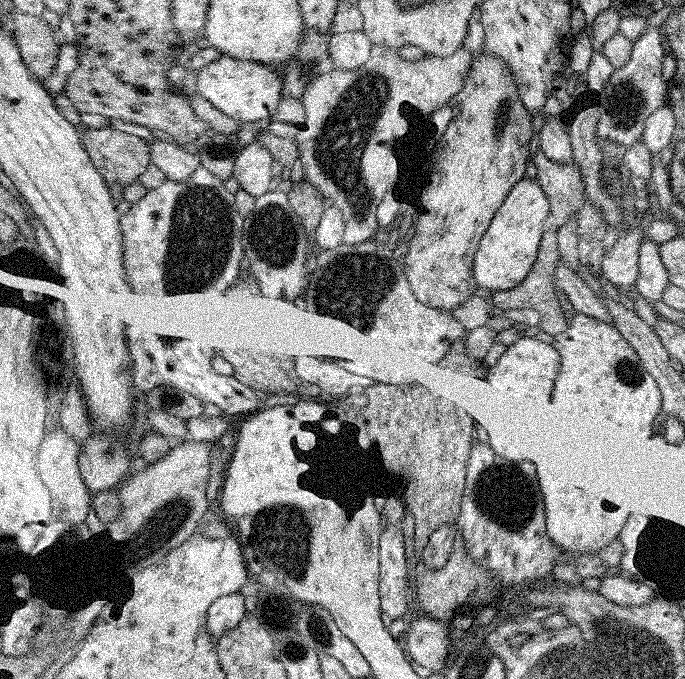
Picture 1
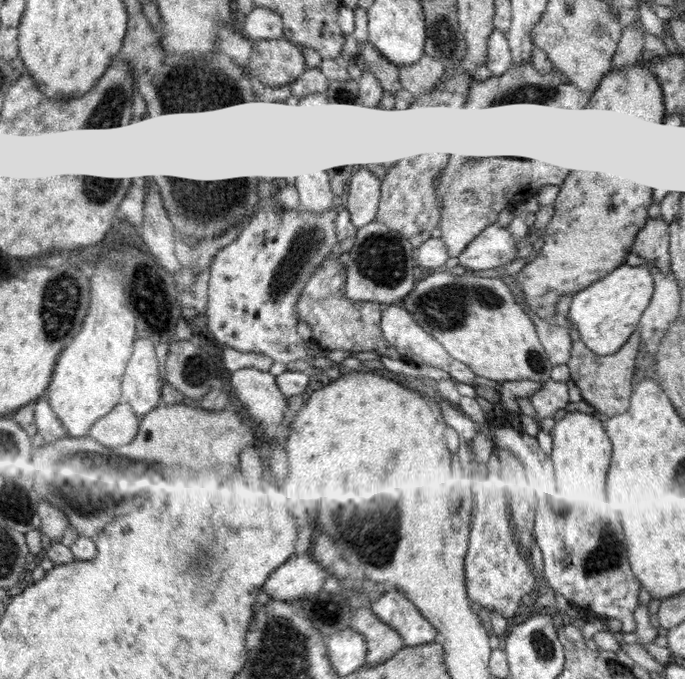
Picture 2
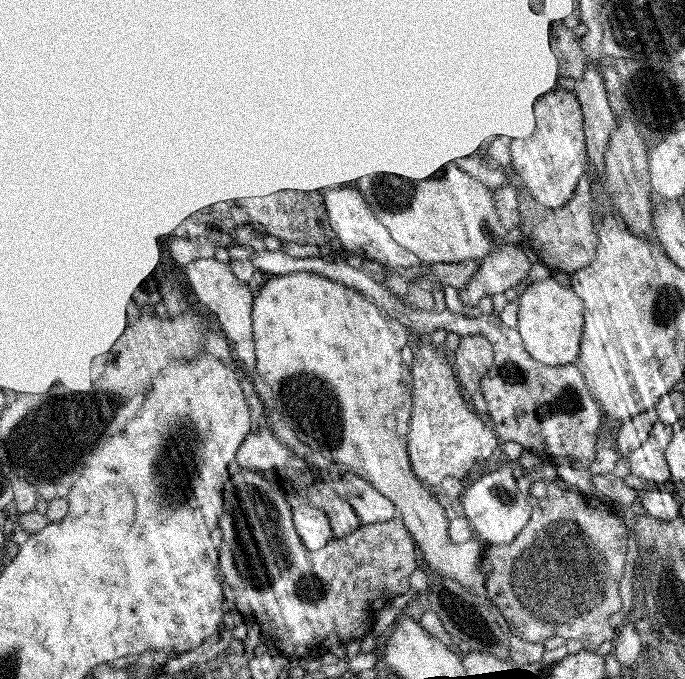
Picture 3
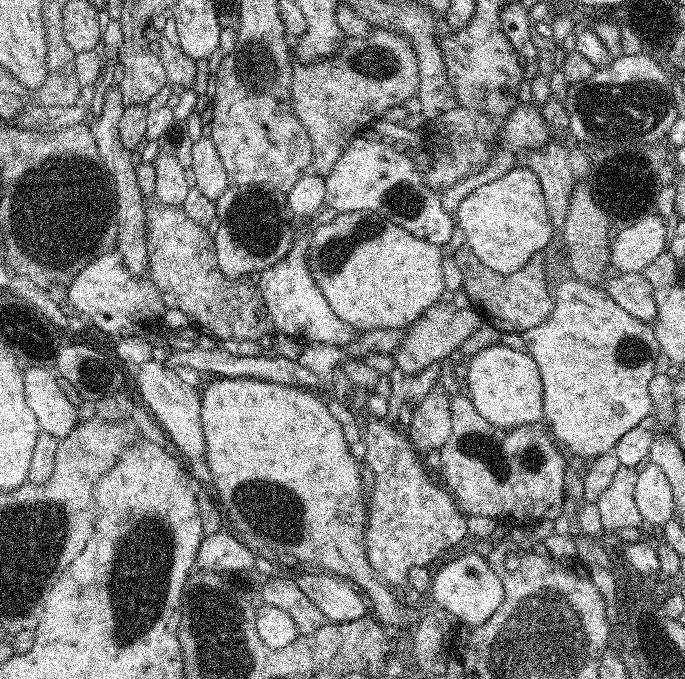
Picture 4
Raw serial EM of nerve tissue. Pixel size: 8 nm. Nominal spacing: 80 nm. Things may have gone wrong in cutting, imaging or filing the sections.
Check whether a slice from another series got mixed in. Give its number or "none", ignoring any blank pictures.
none

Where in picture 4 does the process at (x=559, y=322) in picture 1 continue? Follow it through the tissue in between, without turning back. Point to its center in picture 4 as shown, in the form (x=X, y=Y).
(x=513, y=302)

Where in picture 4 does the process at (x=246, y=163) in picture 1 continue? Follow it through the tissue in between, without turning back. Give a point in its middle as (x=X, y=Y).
(x=211, y=179)

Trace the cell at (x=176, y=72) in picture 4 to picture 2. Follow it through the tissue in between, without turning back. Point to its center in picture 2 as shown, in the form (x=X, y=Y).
(x=387, y=73)

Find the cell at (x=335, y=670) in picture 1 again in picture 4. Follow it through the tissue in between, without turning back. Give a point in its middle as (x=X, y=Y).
(x=283, y=593)

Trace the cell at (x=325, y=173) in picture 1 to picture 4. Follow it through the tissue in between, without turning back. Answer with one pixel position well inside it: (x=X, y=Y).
(x=335, y=97)

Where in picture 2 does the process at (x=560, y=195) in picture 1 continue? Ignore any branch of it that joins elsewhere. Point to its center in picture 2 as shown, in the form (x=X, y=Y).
(x=651, y=245)

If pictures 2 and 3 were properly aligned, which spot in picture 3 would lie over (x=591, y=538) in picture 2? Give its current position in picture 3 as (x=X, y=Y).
(x=547, y=391)

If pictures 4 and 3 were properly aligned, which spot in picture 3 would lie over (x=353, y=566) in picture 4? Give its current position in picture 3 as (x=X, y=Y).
(x=388, y=469)

